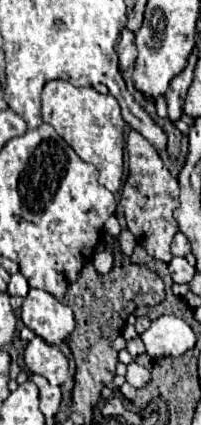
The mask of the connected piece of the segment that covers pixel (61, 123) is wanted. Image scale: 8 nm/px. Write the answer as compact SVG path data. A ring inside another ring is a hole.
M49 81L41 93L43 121L49 123L75 153L99 169L99 183L117 193L123 177L123 127L119 103L111 95L101 95L93 87L75 87L67 81Z

